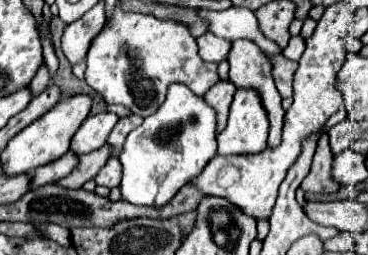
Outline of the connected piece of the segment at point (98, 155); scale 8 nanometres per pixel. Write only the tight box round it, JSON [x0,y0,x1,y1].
[57,145,109,189]

